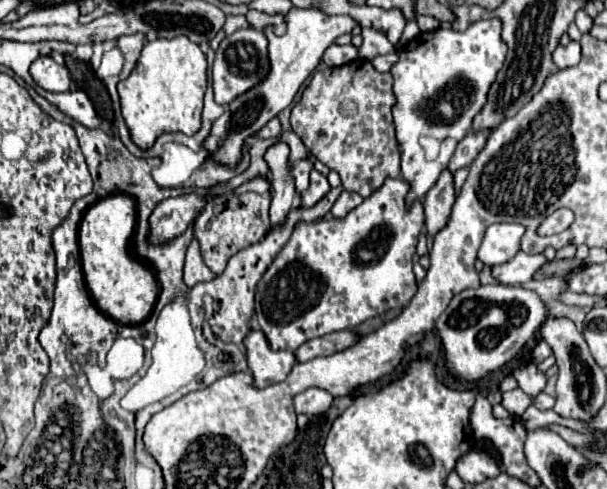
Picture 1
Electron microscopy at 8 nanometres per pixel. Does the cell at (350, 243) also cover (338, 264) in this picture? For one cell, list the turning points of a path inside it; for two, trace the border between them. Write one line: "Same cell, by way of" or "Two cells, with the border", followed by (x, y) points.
Same cell, by way of (343, 259)

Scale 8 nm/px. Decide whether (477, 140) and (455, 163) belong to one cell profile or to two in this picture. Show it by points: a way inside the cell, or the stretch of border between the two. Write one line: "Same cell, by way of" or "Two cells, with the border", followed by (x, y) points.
Same cell, by way of (471, 155)

